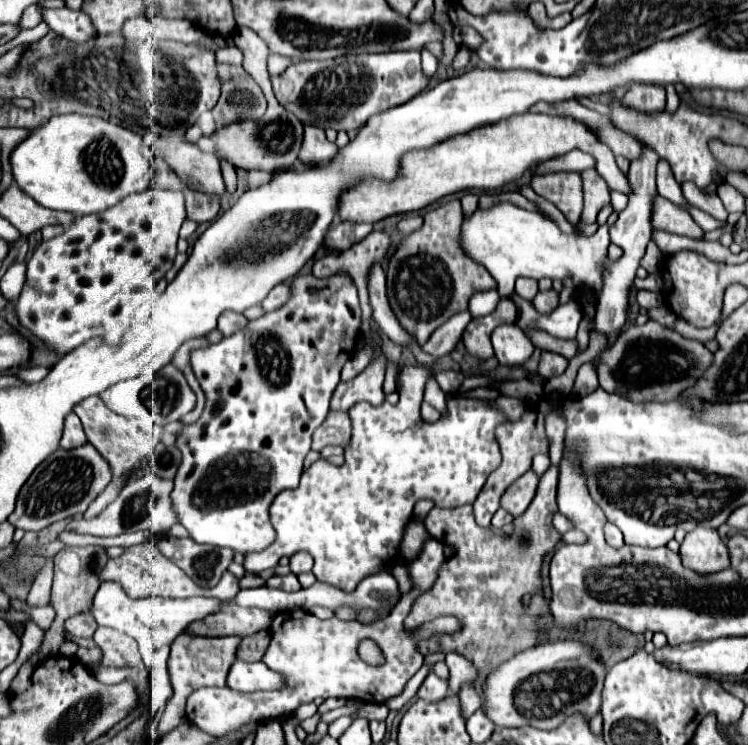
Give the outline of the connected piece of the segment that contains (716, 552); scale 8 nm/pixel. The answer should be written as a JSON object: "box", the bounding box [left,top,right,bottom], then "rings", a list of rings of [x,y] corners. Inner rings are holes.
{"box":[679,529,729,573],"rings":[[[693,529],[685,535],[679,551],[683,563],[697,573],[713,573],[729,567],[729,551],[715,529]]]}

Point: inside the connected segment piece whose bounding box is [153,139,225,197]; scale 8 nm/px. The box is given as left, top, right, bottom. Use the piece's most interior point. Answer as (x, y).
(201, 171)

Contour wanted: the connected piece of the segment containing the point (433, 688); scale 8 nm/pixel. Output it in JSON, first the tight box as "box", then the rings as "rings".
{"box":[417,671,449,701],"rings":[[[433,671],[427,675],[427,679],[423,681],[423,685],[417,691],[417,697],[425,699],[425,701],[441,701],[445,697],[445,693],[449,693],[449,681],[437,677]]]}

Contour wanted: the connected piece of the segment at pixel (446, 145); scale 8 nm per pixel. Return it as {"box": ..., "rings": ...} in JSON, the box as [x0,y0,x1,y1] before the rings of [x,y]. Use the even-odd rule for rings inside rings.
{"box":[339,113,629,223],"rings":[[[521,113],[495,125],[455,135],[427,151],[407,153],[403,157],[401,175],[395,181],[361,181],[355,189],[347,191],[341,197],[339,217],[343,221],[375,223],[389,215],[419,211],[445,195],[471,189],[501,191],[507,183],[521,179],[523,173],[531,171],[537,163],[561,157],[573,149],[589,153],[595,159],[597,173],[611,189],[629,193],[627,177],[613,161],[613,151],[593,133],[593,129],[585,129],[585,125],[581,125],[581,121],[573,121],[573,117]]]}

